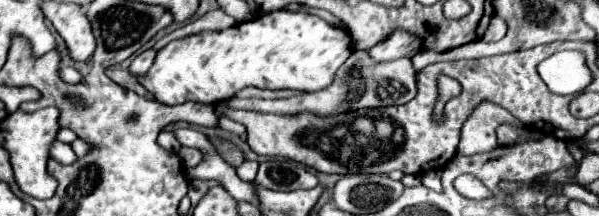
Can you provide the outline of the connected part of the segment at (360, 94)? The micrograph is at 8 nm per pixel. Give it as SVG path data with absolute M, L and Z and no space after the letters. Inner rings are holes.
M352 50L346 62L338 68L334 82L318 92L306 92L292 98L280 100L256 100L256 98L230 98L230 108L244 108L244 110L258 110L258 112L276 112L276 114L292 114L300 110L320 112L328 116L328 112L346 112L354 108L378 108L378 106L392 106L392 104L406 104L418 92L416 86L416 70L412 68L410 58L398 58L390 62L376 62L364 50Z

